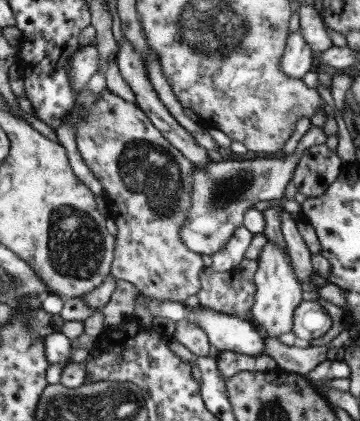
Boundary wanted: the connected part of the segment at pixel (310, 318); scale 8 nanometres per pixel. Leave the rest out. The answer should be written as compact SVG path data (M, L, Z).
M301 301L292 314L291 333L299 344L323 336L330 328L329 316L315 301Z

